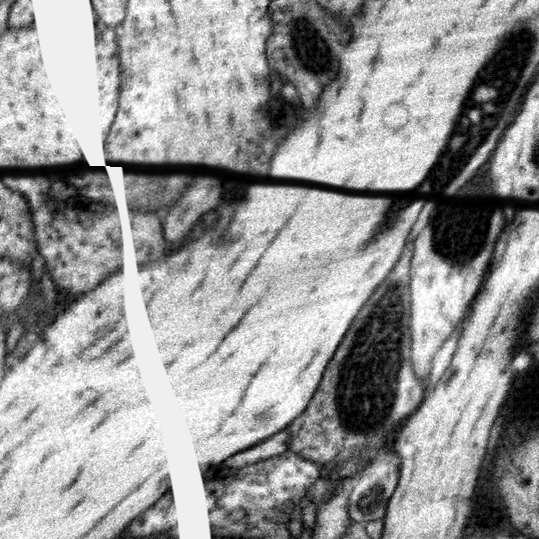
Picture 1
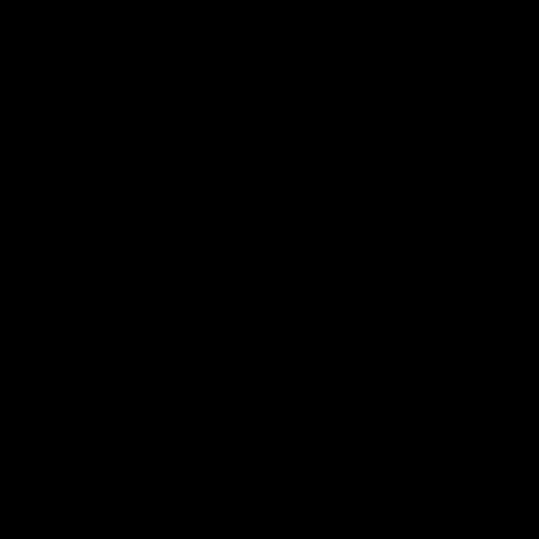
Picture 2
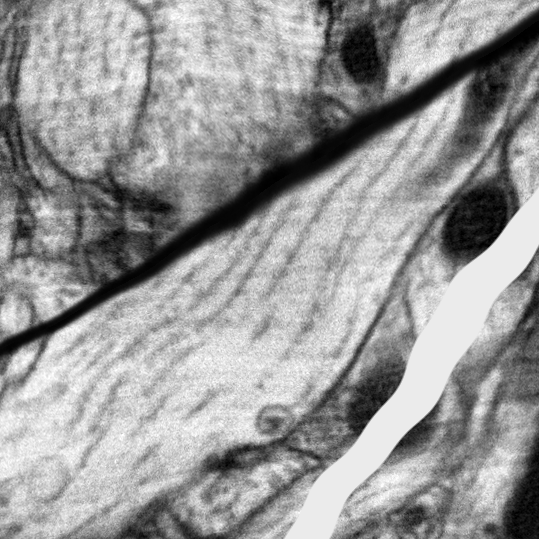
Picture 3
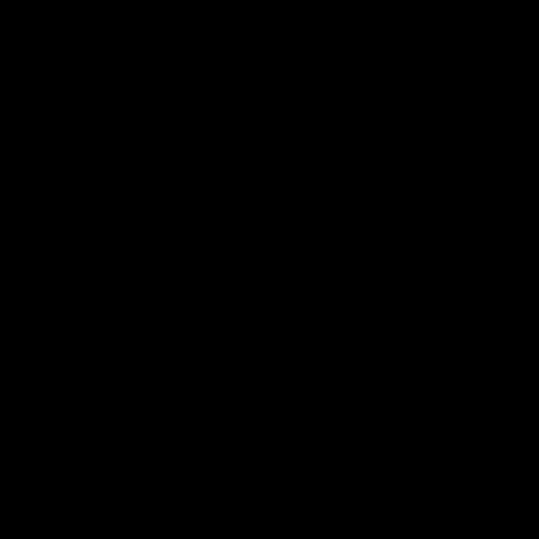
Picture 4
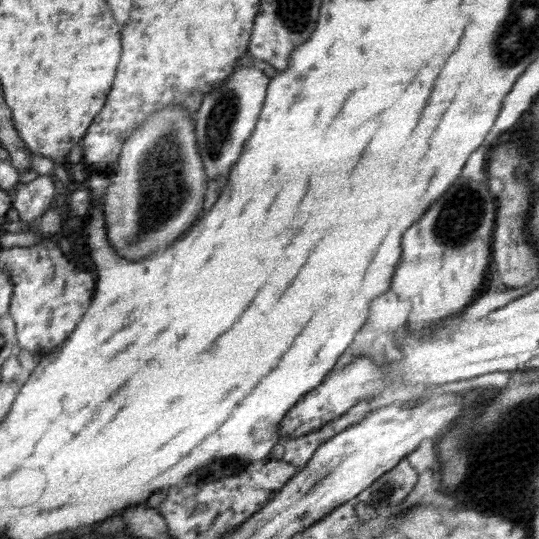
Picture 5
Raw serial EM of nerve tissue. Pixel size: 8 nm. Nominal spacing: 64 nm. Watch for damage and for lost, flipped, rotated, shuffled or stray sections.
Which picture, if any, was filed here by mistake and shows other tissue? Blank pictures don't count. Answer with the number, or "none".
none

